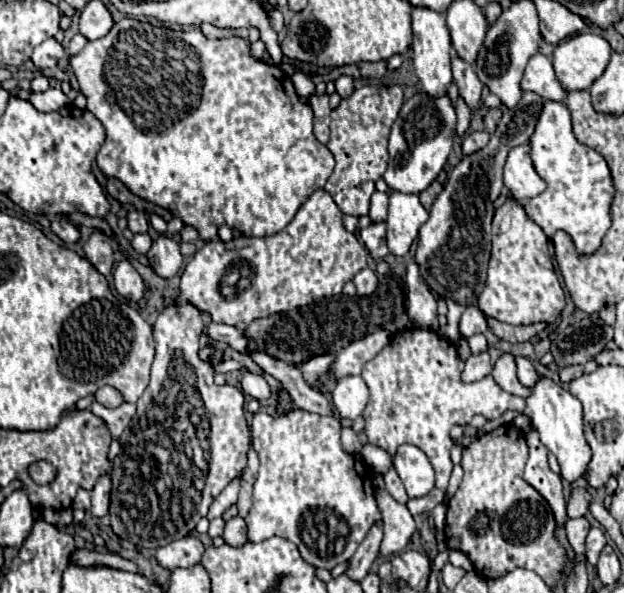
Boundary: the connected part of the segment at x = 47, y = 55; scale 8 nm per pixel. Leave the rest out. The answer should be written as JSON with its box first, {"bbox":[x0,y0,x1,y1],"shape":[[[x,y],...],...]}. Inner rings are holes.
{"bbox":[32,38,64,70],"shape":[[[50,38],[50,40],[46,40],[46,42],[42,42],[40,46],[34,48],[32,62],[40,70],[50,70],[50,68],[56,68],[56,64],[62,56],[64,56],[62,46],[54,38]]]}

